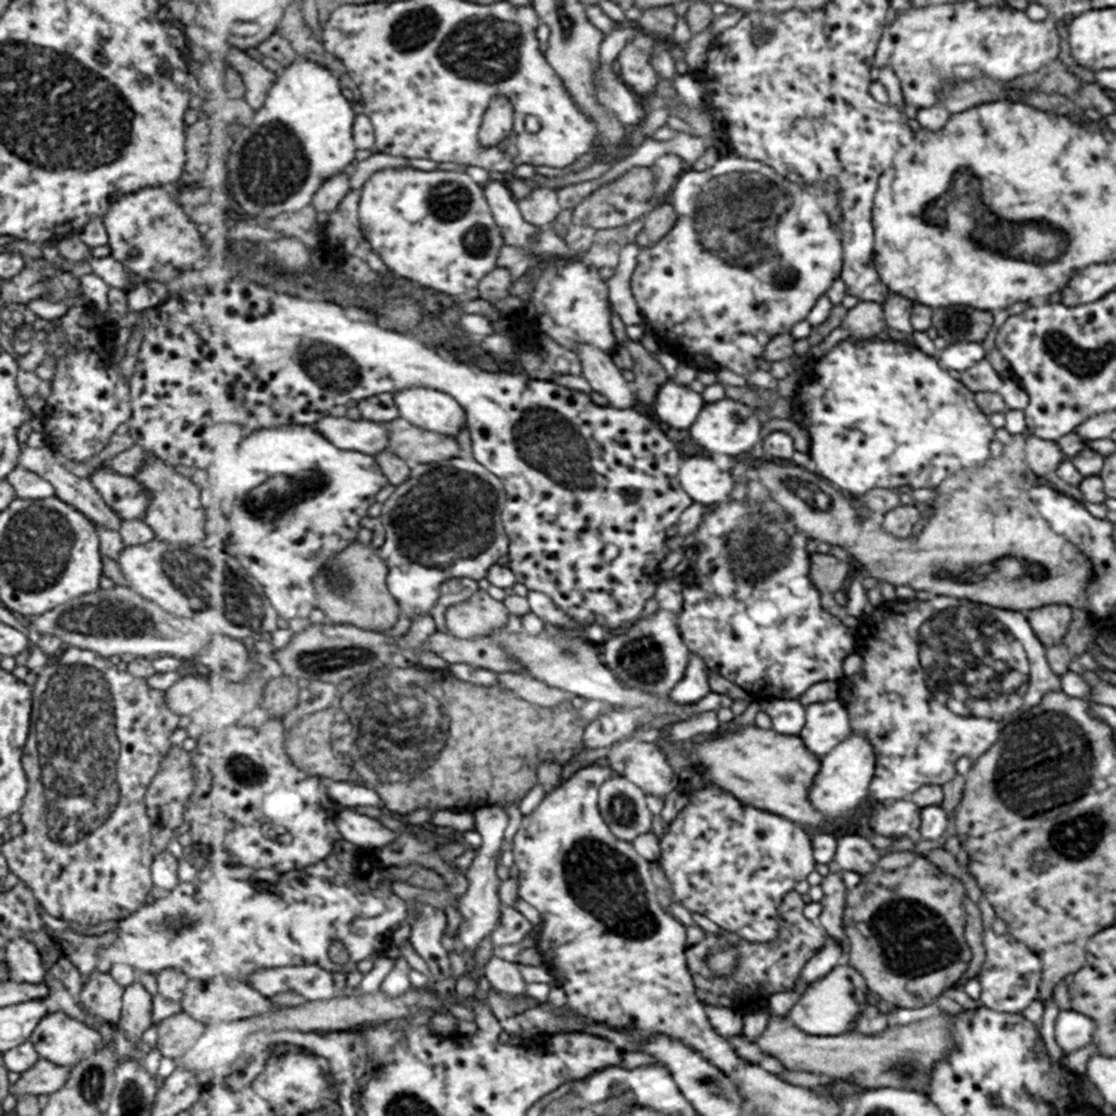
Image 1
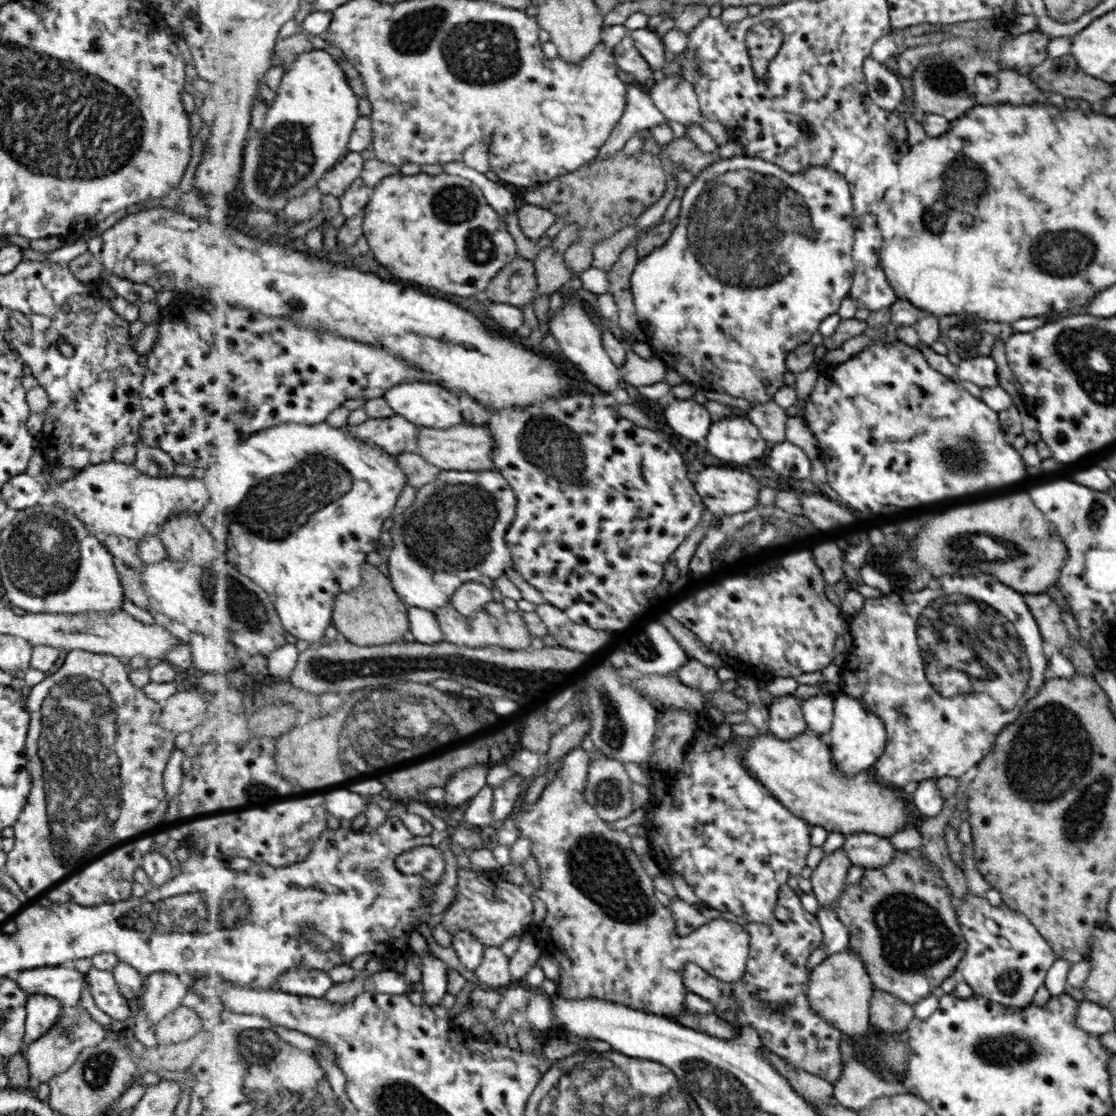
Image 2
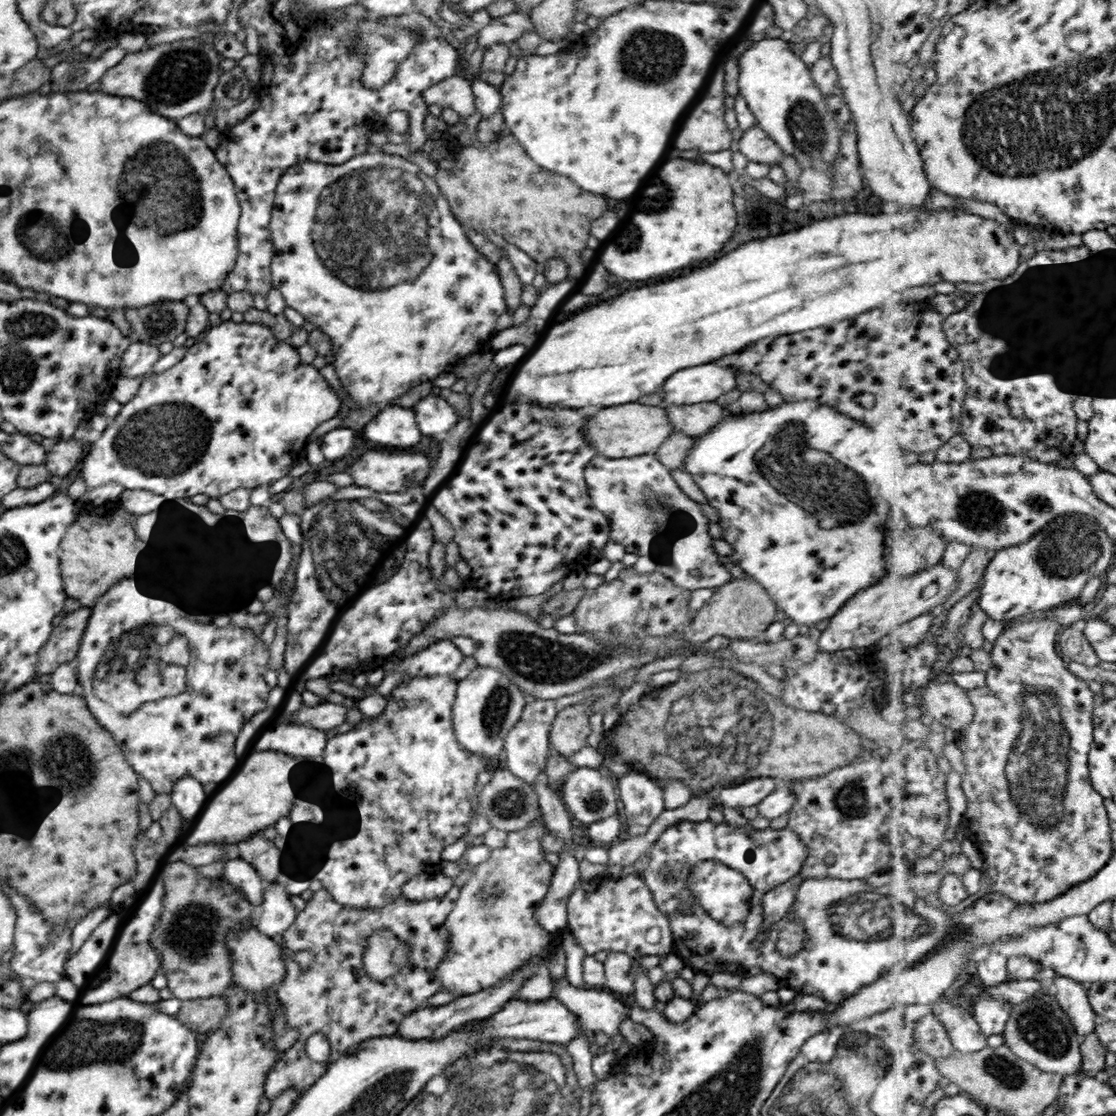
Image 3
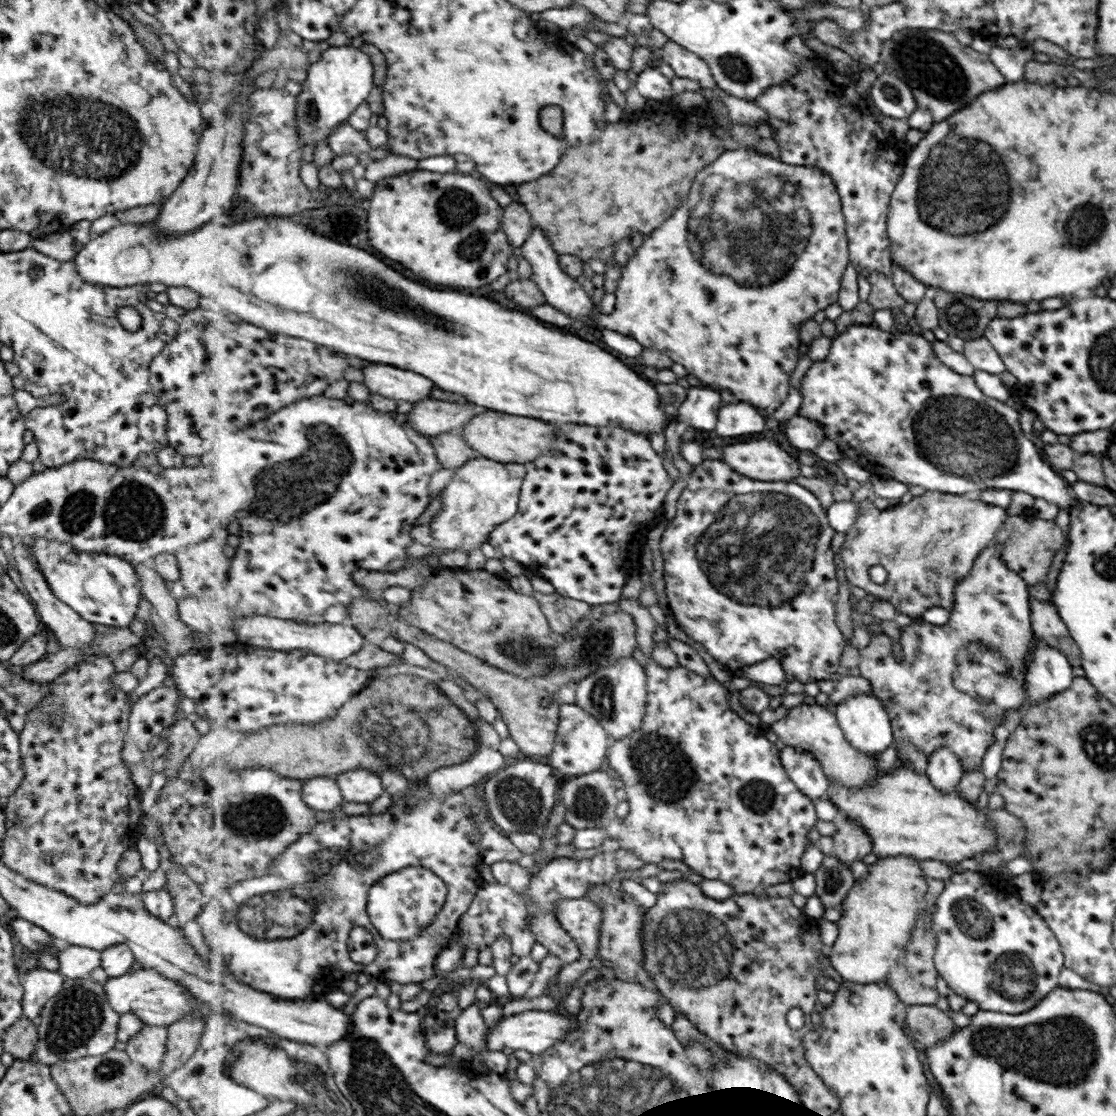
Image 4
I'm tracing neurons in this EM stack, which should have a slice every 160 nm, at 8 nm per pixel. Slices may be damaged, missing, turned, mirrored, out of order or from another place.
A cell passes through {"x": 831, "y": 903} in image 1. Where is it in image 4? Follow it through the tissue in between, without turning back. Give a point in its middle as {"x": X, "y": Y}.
{"x": 853, "y": 843}

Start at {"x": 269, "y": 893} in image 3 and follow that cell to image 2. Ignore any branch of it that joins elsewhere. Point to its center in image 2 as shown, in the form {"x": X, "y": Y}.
{"x": 837, "y": 939}

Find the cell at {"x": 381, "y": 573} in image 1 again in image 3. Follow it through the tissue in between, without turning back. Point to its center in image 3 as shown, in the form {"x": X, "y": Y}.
{"x": 741, "y": 610}

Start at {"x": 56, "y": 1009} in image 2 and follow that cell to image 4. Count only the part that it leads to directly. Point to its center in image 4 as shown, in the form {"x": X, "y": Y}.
{"x": 39, "y": 987}

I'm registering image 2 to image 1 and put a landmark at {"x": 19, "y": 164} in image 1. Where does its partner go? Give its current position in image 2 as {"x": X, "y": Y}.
{"x": 20, "y": 166}

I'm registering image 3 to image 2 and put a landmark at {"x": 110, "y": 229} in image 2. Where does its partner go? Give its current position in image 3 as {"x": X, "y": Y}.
{"x": 1000, "y": 222}

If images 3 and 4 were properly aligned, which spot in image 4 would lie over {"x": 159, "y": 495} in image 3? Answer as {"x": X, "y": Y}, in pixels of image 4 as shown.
{"x": 962, "y": 491}

